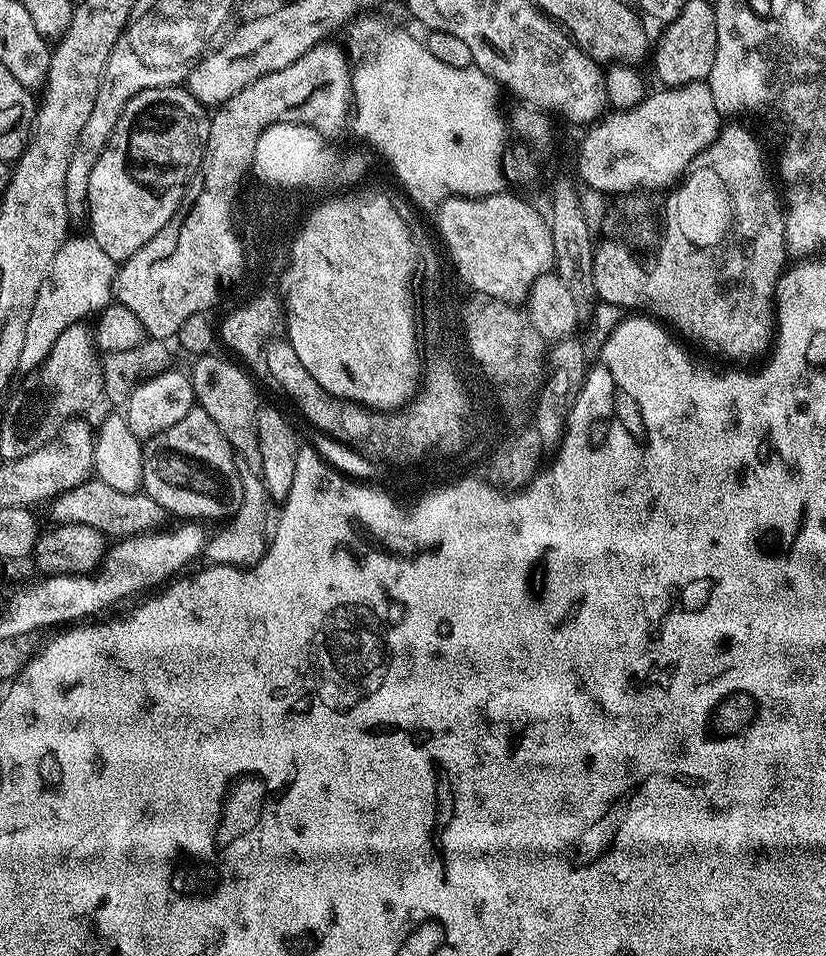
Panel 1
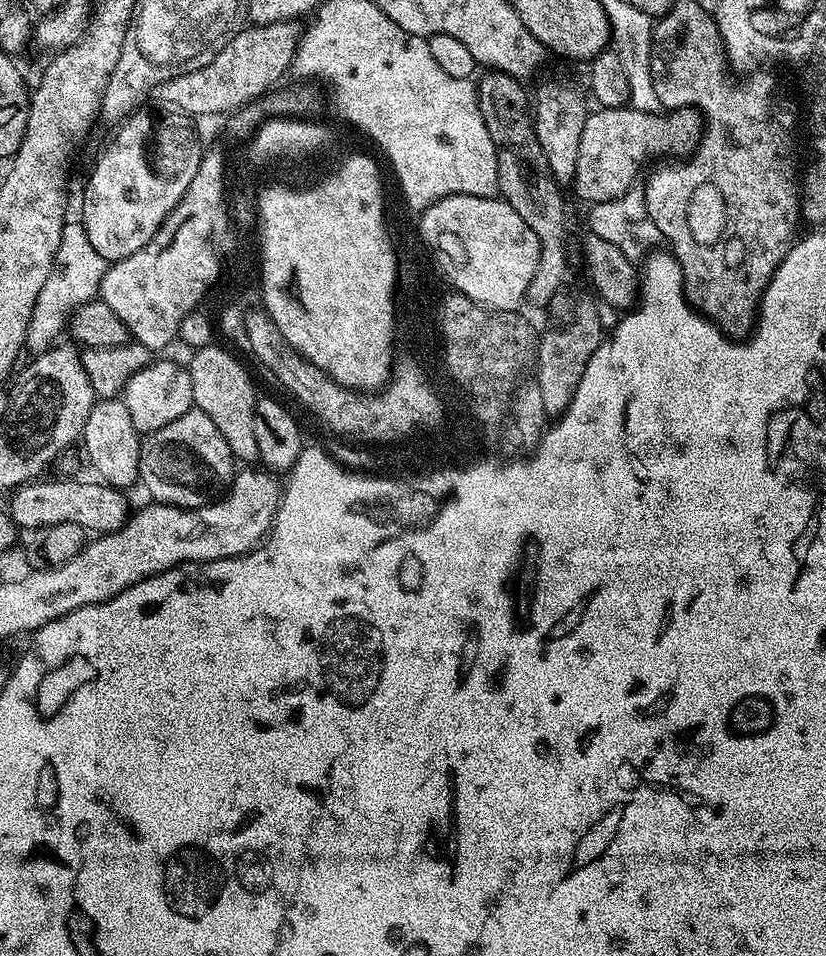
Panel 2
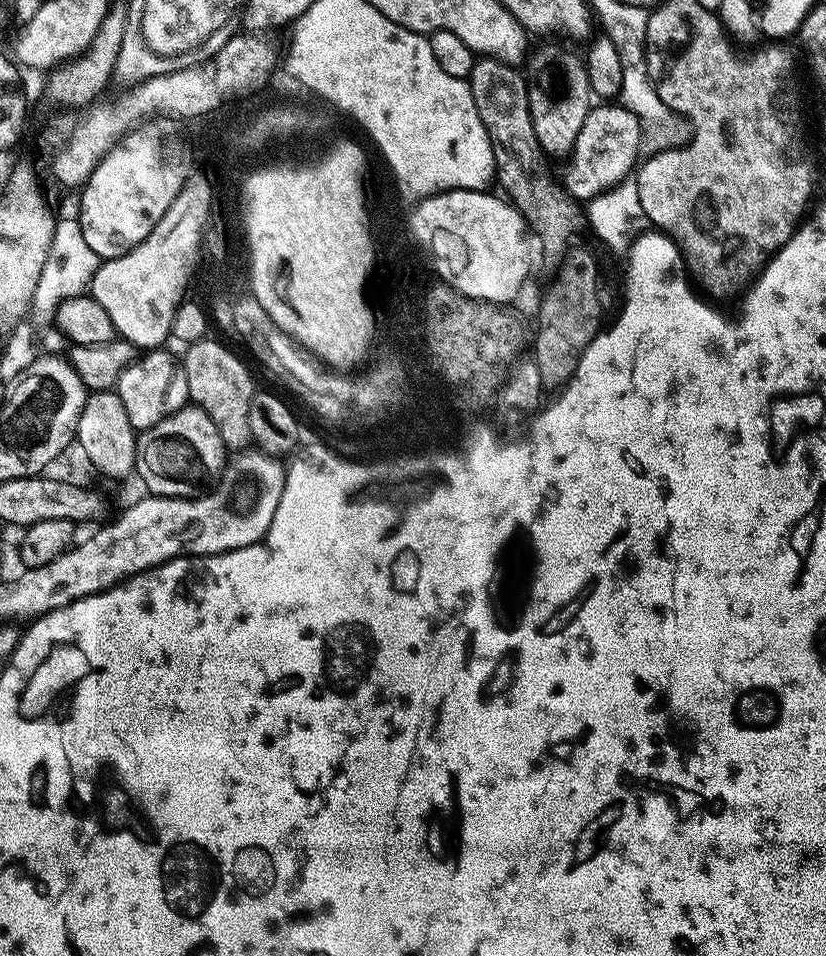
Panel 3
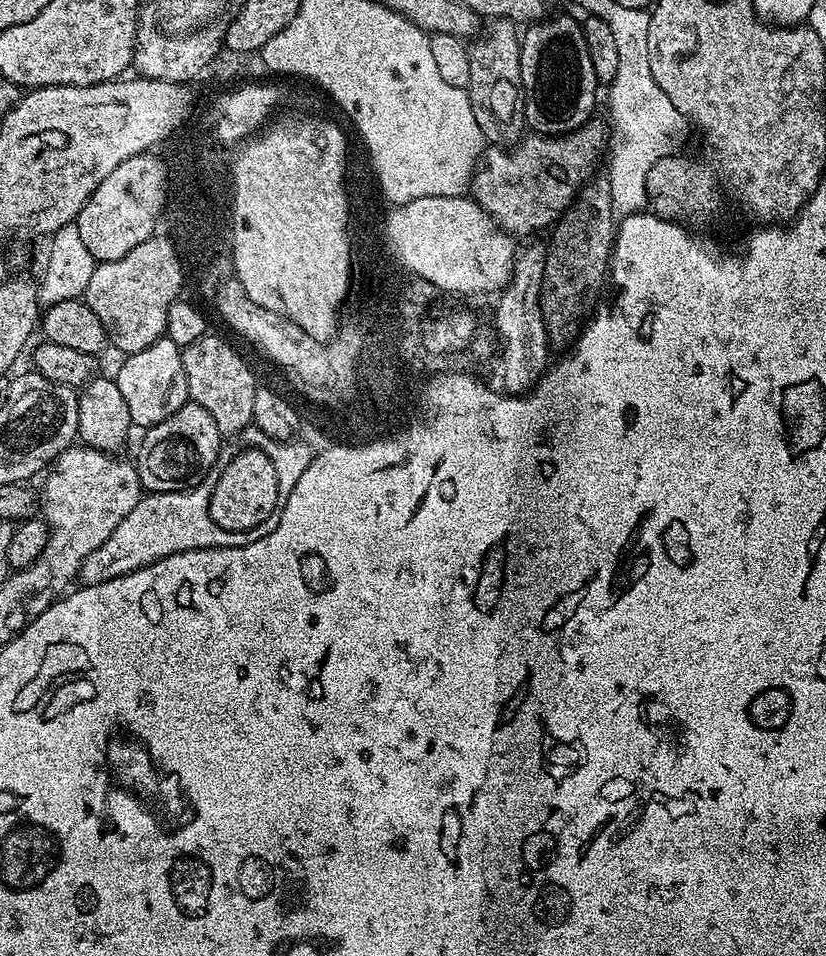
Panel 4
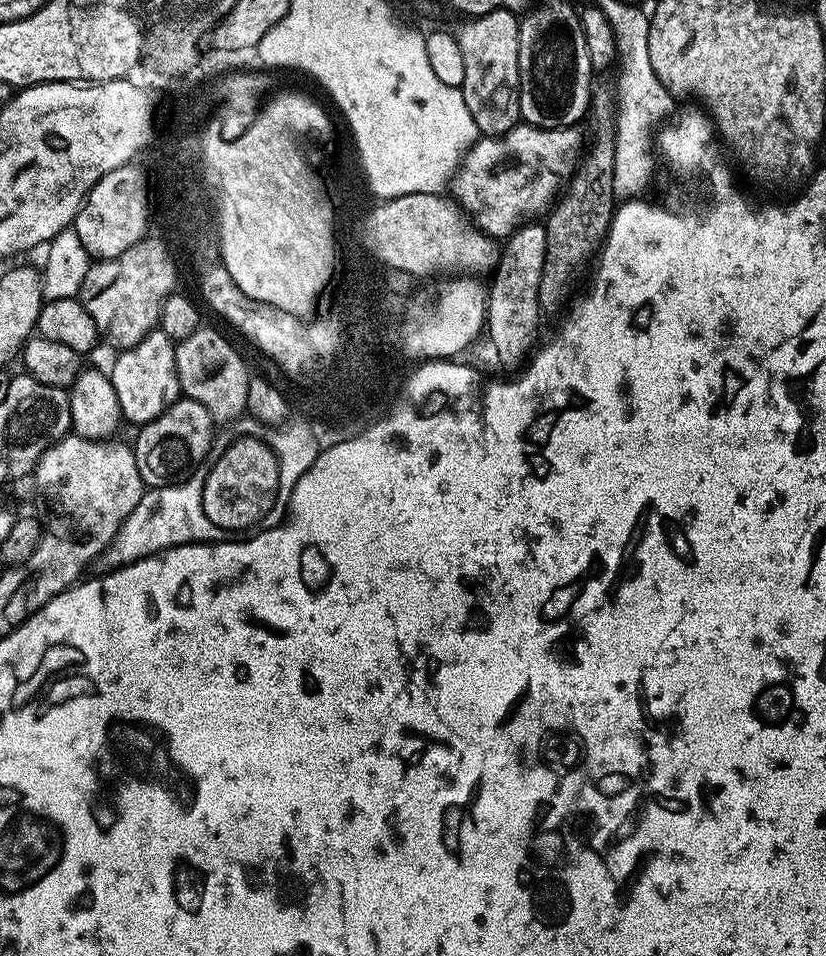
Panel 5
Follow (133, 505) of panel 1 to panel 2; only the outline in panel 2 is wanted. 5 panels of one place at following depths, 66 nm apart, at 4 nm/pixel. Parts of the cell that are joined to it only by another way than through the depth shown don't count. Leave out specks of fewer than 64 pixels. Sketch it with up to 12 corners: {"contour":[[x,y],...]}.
{"contour":[[92,480],[20,485],[6,505],[20,530],[70,522],[88,534],[118,530],[123,491]]}

